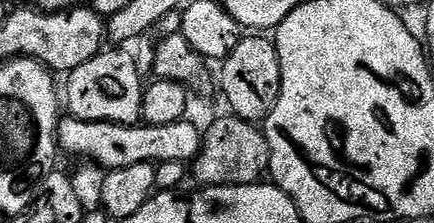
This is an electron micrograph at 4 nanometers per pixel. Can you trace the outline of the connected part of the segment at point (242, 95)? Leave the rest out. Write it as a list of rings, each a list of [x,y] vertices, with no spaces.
[[[250,33],[243,37],[232,49],[230,56],[221,60],[222,95],[231,112],[252,124],[265,120],[280,97],[280,57],[273,38],[265,39],[265,34]]]

